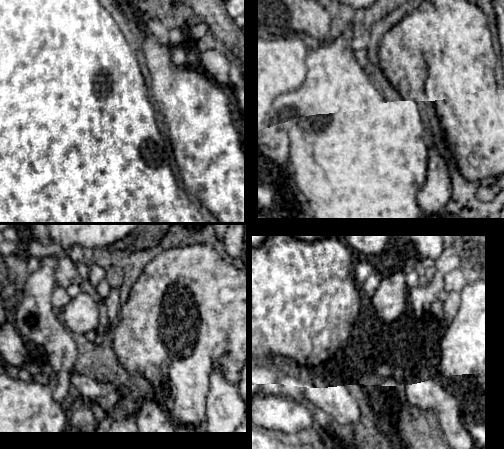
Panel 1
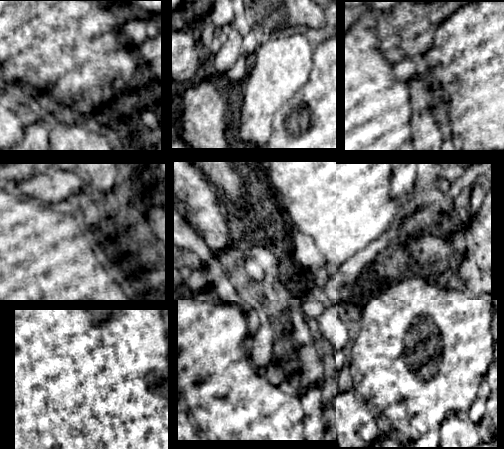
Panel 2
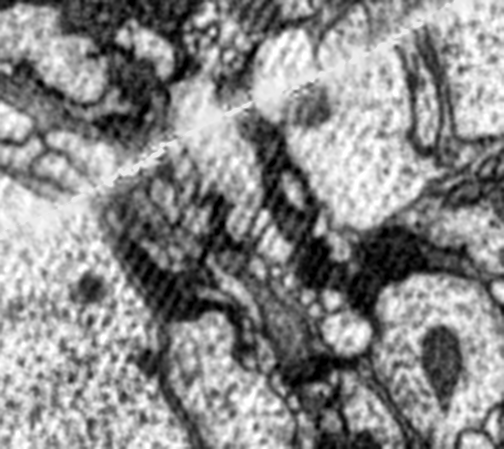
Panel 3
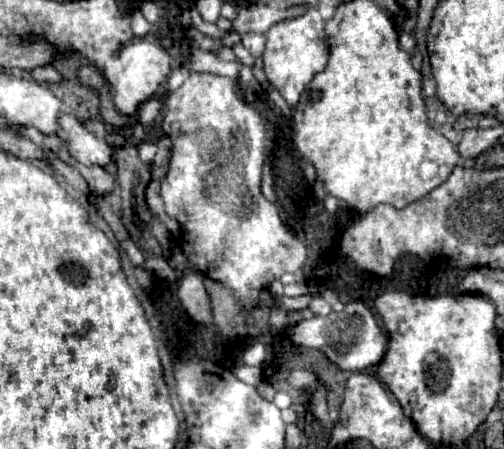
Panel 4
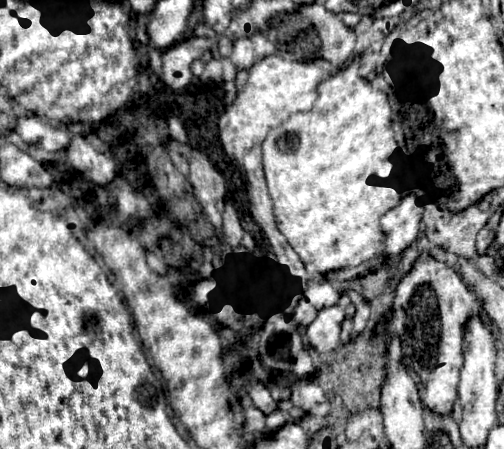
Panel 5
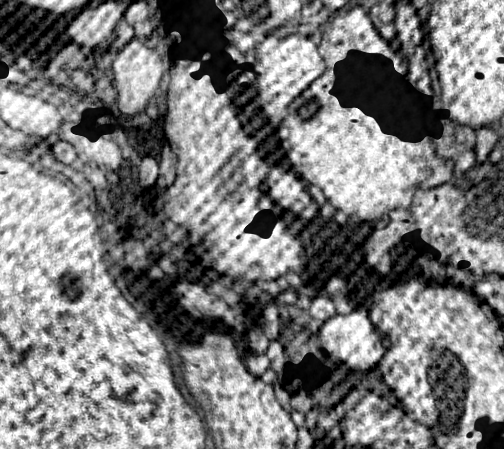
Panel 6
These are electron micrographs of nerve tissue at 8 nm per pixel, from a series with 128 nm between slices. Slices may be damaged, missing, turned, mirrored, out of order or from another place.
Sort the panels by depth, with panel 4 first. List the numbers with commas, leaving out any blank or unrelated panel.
4, 6, 3, 2, 1, 5

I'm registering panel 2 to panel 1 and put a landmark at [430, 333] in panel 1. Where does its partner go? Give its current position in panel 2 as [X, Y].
[222, 97]

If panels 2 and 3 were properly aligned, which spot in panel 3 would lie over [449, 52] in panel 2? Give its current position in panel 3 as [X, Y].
[434, 44]

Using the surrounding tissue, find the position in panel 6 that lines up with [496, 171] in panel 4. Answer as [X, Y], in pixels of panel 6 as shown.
[495, 171]

